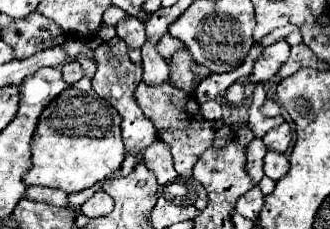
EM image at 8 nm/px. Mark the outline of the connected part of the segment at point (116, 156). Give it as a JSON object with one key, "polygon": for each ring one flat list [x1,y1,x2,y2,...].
{"polygon":[[77,88,63,90,57,98,53,98,45,110,43,116,37,122,33,140,31,140,31,168,25,172,23,180,27,186,49,186,59,188,63,192,81,192,85,188,91,188,93,184,101,182,109,174,121,168,121,162,125,158,123,138,121,138,121,116,119,112,101,96,95,94,95,90,81,92]]}

